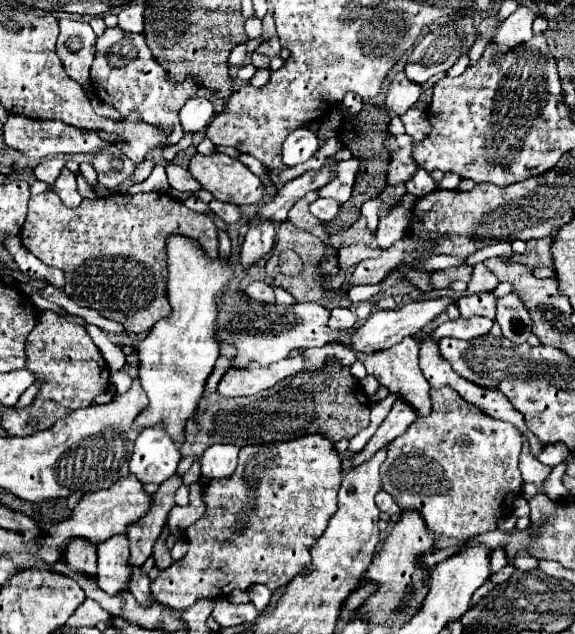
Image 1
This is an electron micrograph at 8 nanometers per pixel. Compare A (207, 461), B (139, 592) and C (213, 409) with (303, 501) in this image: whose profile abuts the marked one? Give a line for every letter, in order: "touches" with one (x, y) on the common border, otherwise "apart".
A: touches (231, 473)
B: touches (150, 591)
C: touches (291, 439)

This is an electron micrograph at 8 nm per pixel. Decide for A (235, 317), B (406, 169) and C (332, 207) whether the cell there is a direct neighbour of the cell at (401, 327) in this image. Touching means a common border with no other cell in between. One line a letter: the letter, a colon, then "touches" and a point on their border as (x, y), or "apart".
A: touches (352, 338)
B: apart
C: apart

